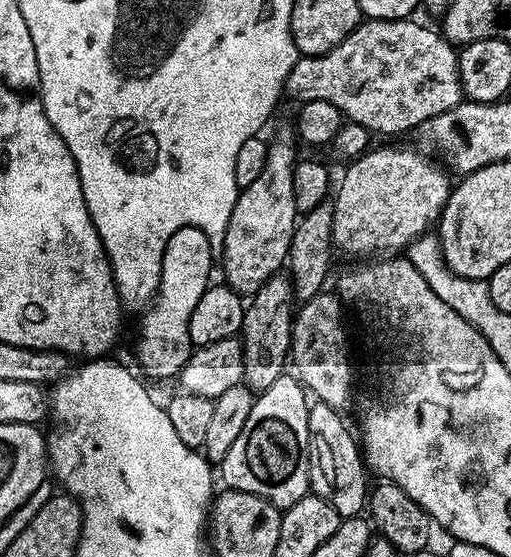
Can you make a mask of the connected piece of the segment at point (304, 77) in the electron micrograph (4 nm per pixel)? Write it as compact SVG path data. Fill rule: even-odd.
M372 18L363 20L358 23L357 28L347 38L340 40L340 44L336 44L336 48L332 48L326 54L308 54L298 57L292 72L288 72L286 77L285 97L287 99L290 97L294 104L311 102L312 100L328 100L328 104L332 104L341 112L343 119L363 125L364 128L375 135L402 134L405 130L417 131L418 126L424 124L424 120L432 120L432 116L440 116L440 112L448 112L452 108L456 108L458 103L463 101L464 95L462 93L462 81L458 75L459 51L447 42L437 29L429 30L428 27L421 26L420 23L414 21L410 18Z

